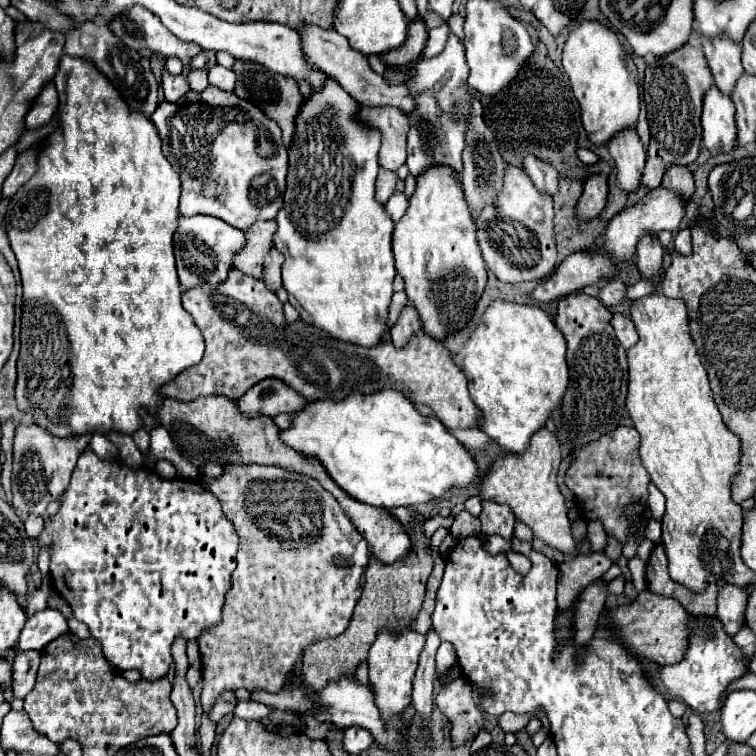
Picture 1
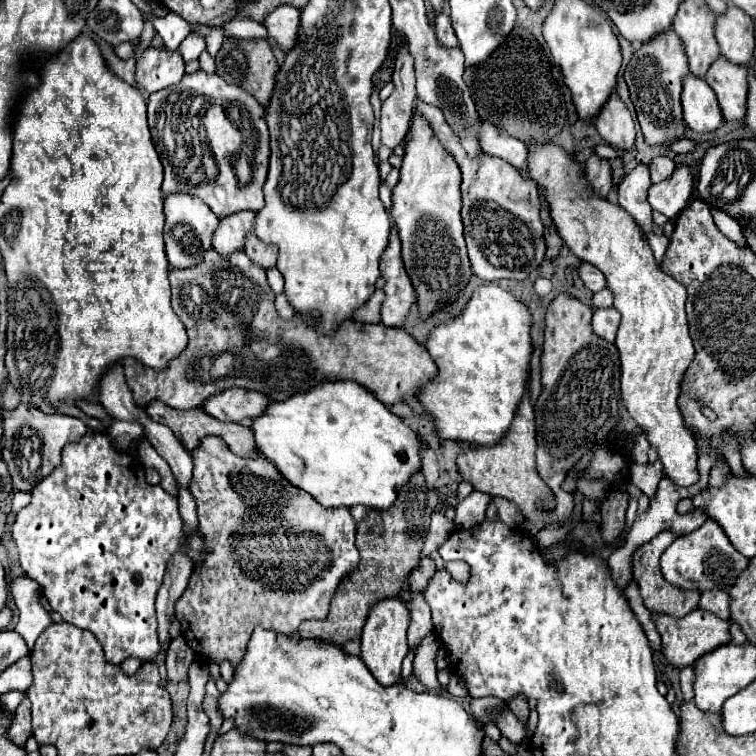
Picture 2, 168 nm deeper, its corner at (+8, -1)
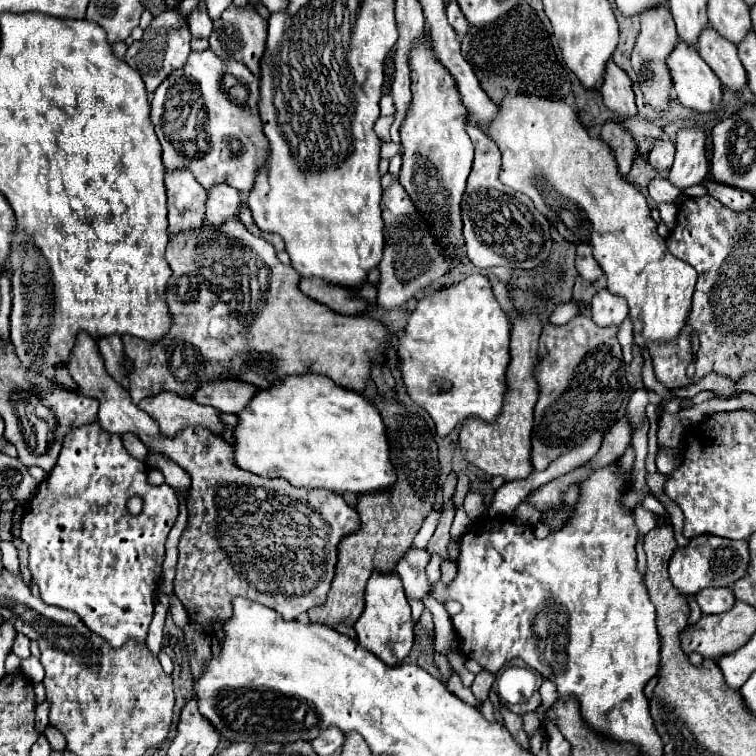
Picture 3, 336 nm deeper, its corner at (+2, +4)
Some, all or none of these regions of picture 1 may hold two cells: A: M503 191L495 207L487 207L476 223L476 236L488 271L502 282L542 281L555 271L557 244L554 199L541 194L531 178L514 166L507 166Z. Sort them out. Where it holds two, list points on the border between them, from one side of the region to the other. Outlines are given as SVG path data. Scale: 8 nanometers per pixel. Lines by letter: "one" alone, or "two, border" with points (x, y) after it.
A: one

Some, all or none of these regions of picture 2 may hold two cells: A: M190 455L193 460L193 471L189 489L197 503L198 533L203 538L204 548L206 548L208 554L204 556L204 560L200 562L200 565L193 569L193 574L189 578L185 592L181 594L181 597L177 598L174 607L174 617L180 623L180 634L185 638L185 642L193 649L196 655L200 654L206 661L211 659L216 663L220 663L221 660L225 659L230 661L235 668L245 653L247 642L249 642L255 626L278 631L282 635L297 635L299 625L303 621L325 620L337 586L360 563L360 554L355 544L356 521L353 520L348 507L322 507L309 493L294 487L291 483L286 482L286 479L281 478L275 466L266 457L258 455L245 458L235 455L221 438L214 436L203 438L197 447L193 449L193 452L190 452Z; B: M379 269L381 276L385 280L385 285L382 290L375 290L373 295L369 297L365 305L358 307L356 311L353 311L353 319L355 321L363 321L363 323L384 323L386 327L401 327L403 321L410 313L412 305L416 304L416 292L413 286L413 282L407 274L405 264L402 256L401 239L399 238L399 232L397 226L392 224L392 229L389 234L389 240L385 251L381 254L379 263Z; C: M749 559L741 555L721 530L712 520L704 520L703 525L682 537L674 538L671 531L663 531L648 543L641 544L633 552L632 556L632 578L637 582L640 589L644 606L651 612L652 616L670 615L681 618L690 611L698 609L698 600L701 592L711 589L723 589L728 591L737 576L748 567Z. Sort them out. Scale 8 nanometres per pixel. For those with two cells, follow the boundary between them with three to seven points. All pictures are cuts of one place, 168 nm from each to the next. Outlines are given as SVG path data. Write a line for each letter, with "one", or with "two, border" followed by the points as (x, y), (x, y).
A: one
B: two, border (382, 289), (383, 298), (379, 309), (381, 321)
C: two, border (674, 538), (660, 555), (661, 574), (676, 586), (700, 592)

